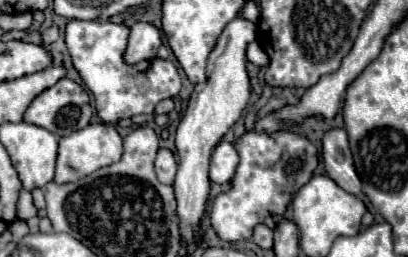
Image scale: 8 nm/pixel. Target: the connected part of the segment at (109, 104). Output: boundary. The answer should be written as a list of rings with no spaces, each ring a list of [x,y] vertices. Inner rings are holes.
[[[69,20],[65,26],[65,44],[73,58],[73,66],[85,86],[93,92],[97,114],[107,124],[115,124],[117,120],[131,118],[135,114],[151,114],[157,102],[173,98],[181,90],[181,76],[169,60],[155,58],[139,62],[137,66],[127,66],[123,62],[127,36],[129,28],[113,22]]]

